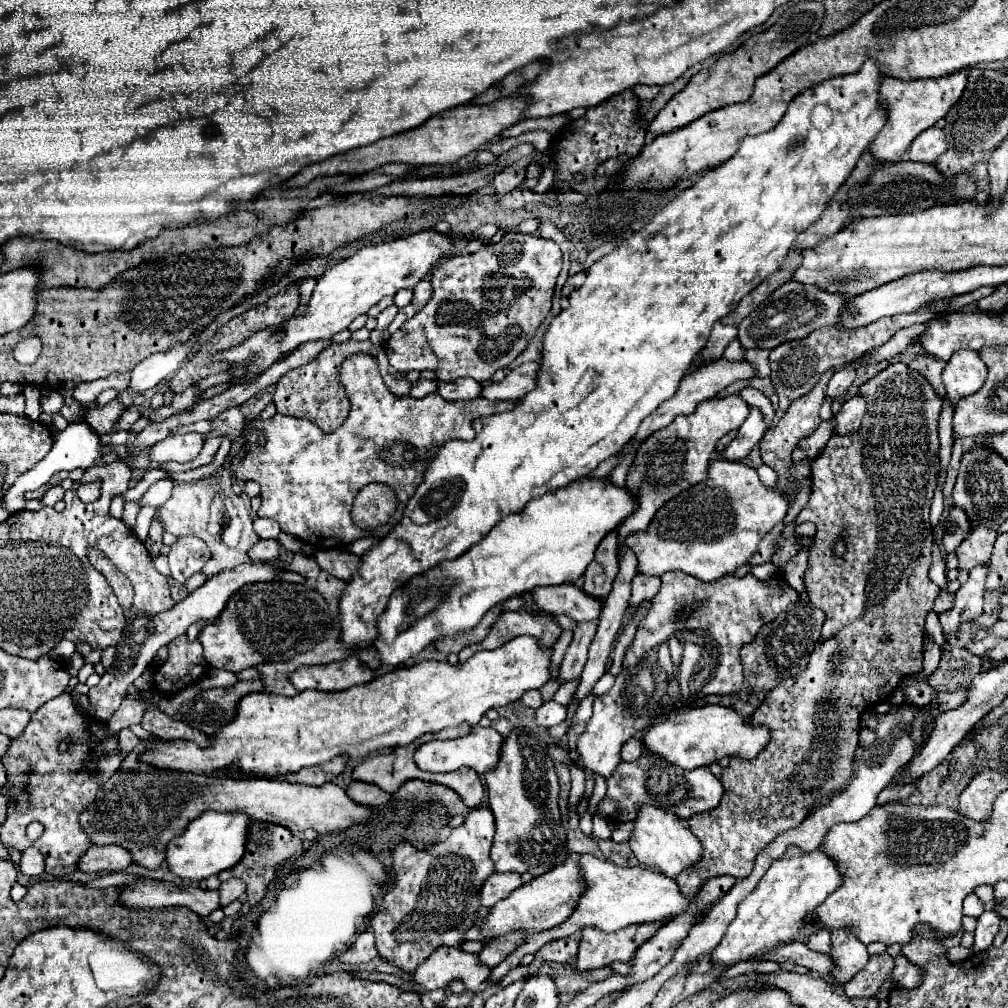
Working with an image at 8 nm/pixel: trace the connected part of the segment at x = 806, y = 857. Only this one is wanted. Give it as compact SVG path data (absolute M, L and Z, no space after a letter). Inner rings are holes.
M792 845L784 857L774 861L756 889L738 905L736 919L730 923L724 939L710 955L712 967L730 967L740 961L750 961L794 941L798 931L808 925L808 913L816 911L816 907L842 885L842 879L844 875L840 873L840 867L832 857L828 857L828 853L822 849L804 853L800 847Z

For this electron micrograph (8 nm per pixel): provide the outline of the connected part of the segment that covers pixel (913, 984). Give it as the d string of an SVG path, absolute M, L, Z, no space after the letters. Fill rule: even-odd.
M904 955L894 957L894 973L892 973L892 987L890 989L916 989L922 983L924 969L916 967L916 963L908 961Z

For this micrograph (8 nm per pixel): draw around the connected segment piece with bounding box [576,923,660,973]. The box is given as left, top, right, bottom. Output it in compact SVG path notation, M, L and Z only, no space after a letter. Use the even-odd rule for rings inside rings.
M648 923L648 925L632 925L628 929L620 929L616 933L602 933L596 929L584 929L580 951L576 957L576 971L590 971L590 969L602 969L610 967L614 961L628 963L636 949L648 941L656 931L660 929L660 923Z

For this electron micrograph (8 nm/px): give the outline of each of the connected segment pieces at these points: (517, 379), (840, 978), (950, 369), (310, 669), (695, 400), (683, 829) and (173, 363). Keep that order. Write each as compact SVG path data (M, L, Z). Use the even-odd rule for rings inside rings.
M540 361L524 363L508 371L504 381L490 383L484 387L482 397L488 401L516 401L522 399L526 393L536 389L536 373L540 371Z
M834 929L832 931L832 951L838 969L834 973L834 979L838 983L850 981L866 963L868 963L868 951L866 945L860 943L860 939L850 929Z
M960 349L946 363L942 373L942 383L946 387L948 401L956 405L960 399L976 393L986 379L986 365L982 363L978 351Z
M350 655L344 661L328 665L302 665L288 677L298 691L320 689L320 691L342 691L374 679L374 673L356 657Z
M722 357L722 359L714 361L714 363L700 365L700 369L688 373L688 375L680 381L680 385L678 385L674 397L670 397L668 401L664 401L652 415L648 415L648 417L640 423L640 429L638 429L636 435L632 437L632 445L642 443L644 439L648 439L648 435L652 435L654 431L666 427L670 421L674 421L674 417L678 417L678 415L690 415L702 401L712 399L718 391L722 391L722 389L728 387L730 383L734 383L734 381L738 381L738 379L750 379L750 377L754 377L754 367L752 367L748 361L732 363L732 361L726 361L726 359Z
M642 805L640 815L634 821L634 825L636 827L634 827L634 833L630 835L628 843L630 843L630 849L634 851L634 855L640 861L646 861L648 867L654 867L660 873L664 873L666 877L674 879L682 871L692 869L700 863L702 851L704 851L702 843L698 841L698 837L694 837L694 833L686 825L682 825L682 821L674 813L652 807L652 805Z
M196 335L190 337L186 343L174 345L172 349L164 351L164 353L156 353L148 359L144 359L142 363L138 363L132 371L132 379L130 379L130 389L136 393L144 393L148 389L154 389L160 381L170 379L180 363L184 361L184 357L188 355L188 351L192 349L192 345L196 343Z

